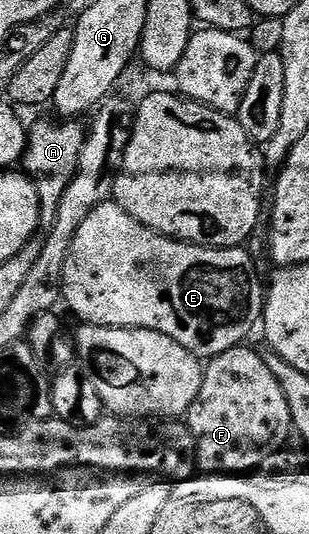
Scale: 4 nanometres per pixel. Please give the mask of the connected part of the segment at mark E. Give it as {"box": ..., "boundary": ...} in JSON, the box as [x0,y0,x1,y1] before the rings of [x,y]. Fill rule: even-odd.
{"box":[62,200,265,360],"boundary":[[[108,200],[102,202],[77,228],[73,240],[69,244],[65,268],[63,269],[63,292],[62,301],[67,302],[67,306],[80,319],[83,324],[92,326],[124,326],[130,330],[152,330],[161,332],[169,336],[169,340],[177,340],[181,348],[185,348],[190,354],[195,355],[200,360],[210,360],[218,356],[221,352],[229,352],[229,348],[242,346],[248,341],[247,337],[251,334],[251,329],[260,325],[263,316],[263,303],[265,301],[264,283],[259,283],[259,274],[255,271],[257,266],[256,259],[252,258],[246,249],[237,246],[226,248],[216,248],[214,246],[193,246],[189,242],[180,242],[173,238],[168,238],[166,234],[157,234],[149,227],[143,226],[129,212],[122,210],[118,202]]]}

